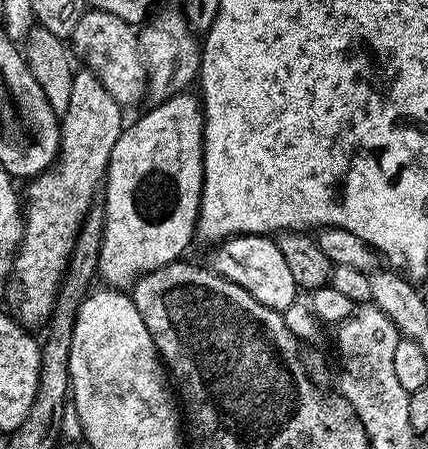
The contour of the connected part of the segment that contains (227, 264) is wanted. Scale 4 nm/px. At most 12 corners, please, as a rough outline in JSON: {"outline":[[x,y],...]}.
{"outline":[[237,234],[210,269],[283,313],[300,289],[279,241]]}

